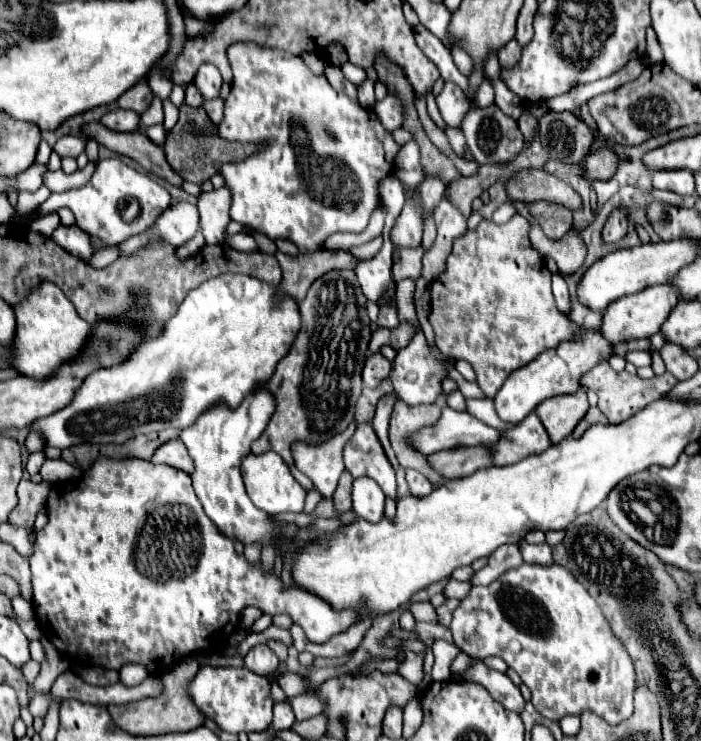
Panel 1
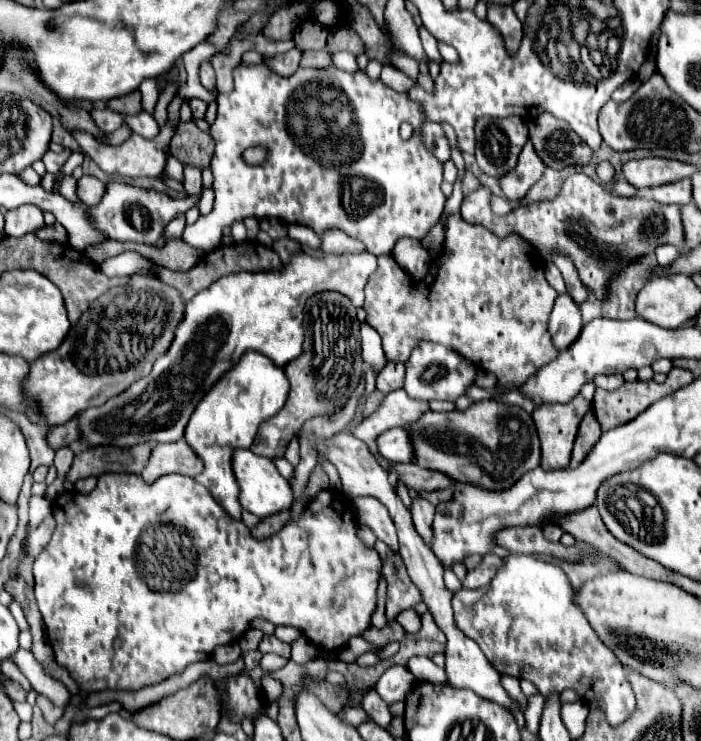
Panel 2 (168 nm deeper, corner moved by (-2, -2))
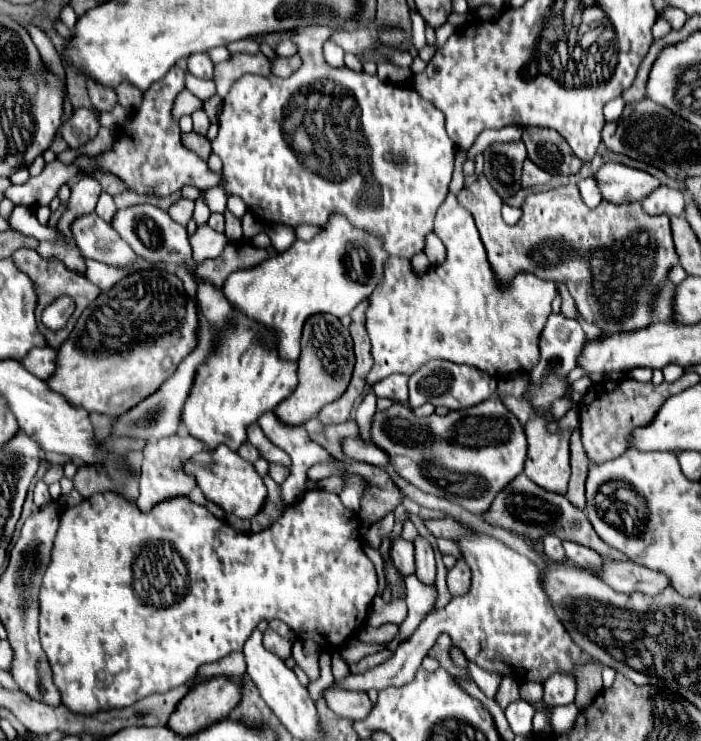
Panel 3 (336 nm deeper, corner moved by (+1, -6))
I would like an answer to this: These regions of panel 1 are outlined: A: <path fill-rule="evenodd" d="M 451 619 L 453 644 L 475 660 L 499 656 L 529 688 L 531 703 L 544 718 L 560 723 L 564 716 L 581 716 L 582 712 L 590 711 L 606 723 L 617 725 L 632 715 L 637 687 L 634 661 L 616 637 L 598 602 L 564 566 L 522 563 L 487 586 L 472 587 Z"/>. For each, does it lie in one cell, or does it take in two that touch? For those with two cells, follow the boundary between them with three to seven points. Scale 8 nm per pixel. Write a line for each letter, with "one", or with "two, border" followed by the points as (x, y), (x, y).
A: one

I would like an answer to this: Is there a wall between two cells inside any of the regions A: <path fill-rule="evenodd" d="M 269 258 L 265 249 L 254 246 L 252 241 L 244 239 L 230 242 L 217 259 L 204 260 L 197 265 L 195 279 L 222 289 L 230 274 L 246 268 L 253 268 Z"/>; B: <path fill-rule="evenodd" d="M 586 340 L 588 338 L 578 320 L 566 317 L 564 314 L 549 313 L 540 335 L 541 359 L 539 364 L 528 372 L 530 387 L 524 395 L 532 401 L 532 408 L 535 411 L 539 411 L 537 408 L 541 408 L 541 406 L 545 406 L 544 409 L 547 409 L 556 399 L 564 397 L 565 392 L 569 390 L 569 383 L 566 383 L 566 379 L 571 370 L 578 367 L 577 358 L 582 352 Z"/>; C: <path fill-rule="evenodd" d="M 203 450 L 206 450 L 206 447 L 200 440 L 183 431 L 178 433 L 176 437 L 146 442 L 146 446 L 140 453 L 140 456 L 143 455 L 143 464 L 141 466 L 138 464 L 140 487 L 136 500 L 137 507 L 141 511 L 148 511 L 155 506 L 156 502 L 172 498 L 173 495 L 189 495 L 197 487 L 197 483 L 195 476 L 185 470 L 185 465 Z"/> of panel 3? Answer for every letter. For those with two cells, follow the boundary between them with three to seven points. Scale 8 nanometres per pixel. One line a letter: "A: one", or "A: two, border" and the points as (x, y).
A: one
B: one
C: one

